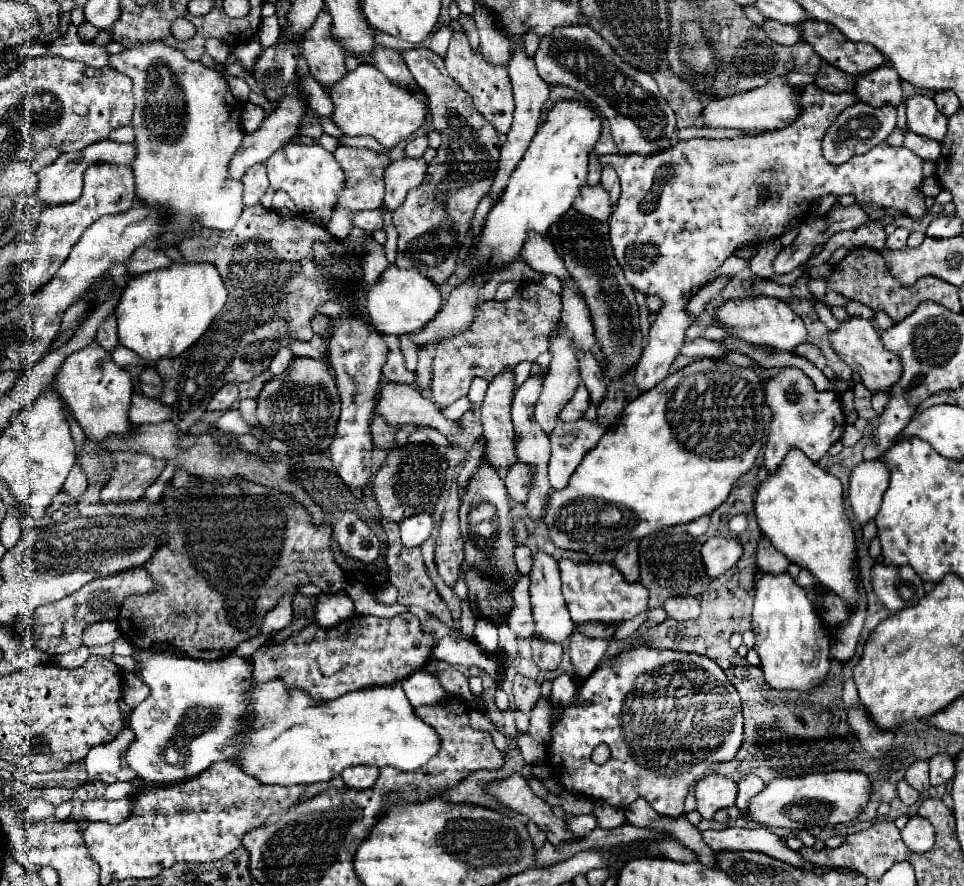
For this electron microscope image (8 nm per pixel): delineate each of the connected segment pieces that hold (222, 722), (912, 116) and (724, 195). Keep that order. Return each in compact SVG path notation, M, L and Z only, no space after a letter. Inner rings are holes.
M136 651L136 659L140 661L140 673L136 673L136 675L142 681L148 683L150 695L148 695L146 701L142 701L130 713L128 725L134 729L136 741L126 751L126 761L144 779L146 785L172 785L172 783L180 783L184 779L192 779L192 775L200 775L200 771L206 771L210 767L210 763L218 763L218 761L238 763L240 769L246 775L254 775L264 785L284 785L284 787L288 787L288 785L310 785L310 783L330 781L332 777L340 775L346 767L356 767L356 765L374 765L374 767L380 767L380 769L384 765L392 765L392 767L396 767L400 771L416 771L418 767L428 763L430 757L434 757L438 753L438 747L440 747L440 737L436 735L436 731L432 727L428 727L424 721L420 721L414 715L414 709L408 703L400 683L386 685L386 687L370 687L370 689L352 691L352 693L346 693L346 695L342 695L342 697L338 697L334 701L314 701L302 689L286 689L284 681L268 681L268 683L254 685L254 681L252 681L252 663L248 659L238 657L238 655L228 655L226 659L218 659L218 661L200 661L200 659L190 659L188 655ZM242 731L248 733L246 739L242 739L242 737L238 739L238 735Z
M912 95L904 103L906 103L908 129L916 135L942 143L948 131L948 119L936 109L934 99L926 95Z
M816 85L804 87L800 93L804 111L792 125L778 129L774 133L764 133L758 137L738 137L738 139L688 139L672 145L668 151L642 157L642 155L602 155L602 165L612 165L622 181L622 195L618 207L614 209L608 227L614 255L626 275L626 281L634 289L646 295L658 295L664 299L656 321L648 333L648 345L642 351L642 357L634 369L634 385L638 391L648 391L656 387L670 369L670 363L676 359L682 343L686 341L686 329L694 321L692 315L686 315L684 307L688 303L688 293L692 287L702 285L740 245L748 243L766 243L774 237L780 237L782 231L790 225L794 217L806 217L818 197L824 195L850 195L854 193L858 205L878 203L886 209L902 211L912 219L922 219L926 215L926 203L922 195L924 181L924 159L914 155L904 147L890 147L880 143L870 149L866 155L856 155L844 165L830 165L822 157L822 137L832 125L836 115L846 107L856 103L854 93L828 93ZM758 177L768 183L770 199L758 199Z

